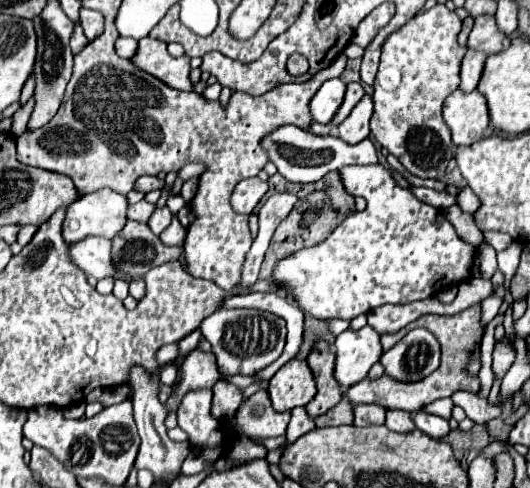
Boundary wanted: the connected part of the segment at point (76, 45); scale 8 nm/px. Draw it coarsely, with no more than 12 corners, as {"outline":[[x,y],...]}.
{"outline":[[75,25],[71,35],[71,51],[77,55],[89,41],[83,27]]}

